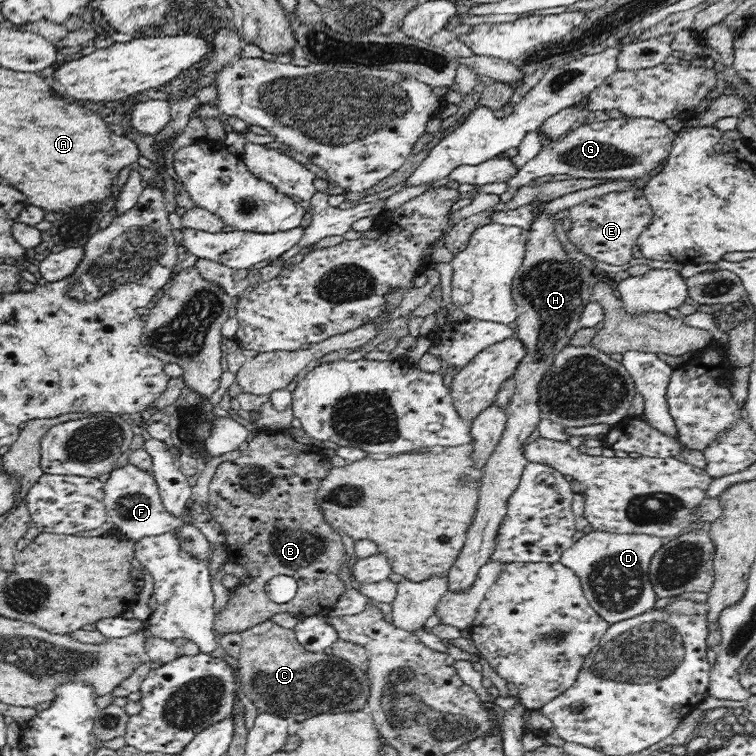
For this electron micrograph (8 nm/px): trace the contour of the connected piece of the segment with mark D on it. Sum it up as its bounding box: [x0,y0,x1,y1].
[559,531,662,625]

